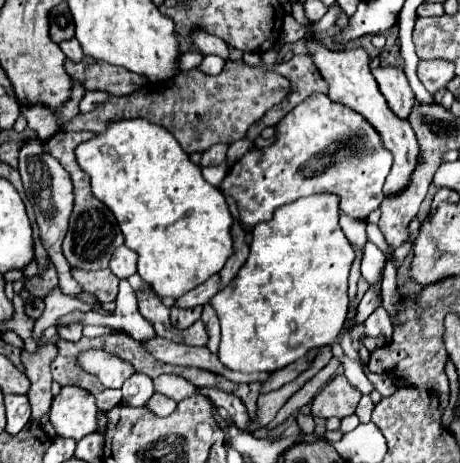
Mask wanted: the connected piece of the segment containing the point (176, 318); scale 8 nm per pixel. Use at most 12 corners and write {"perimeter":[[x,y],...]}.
{"perimeter":[[172,306],[170,320],[174,328],[184,330],[200,320],[202,306],[178,310]]}

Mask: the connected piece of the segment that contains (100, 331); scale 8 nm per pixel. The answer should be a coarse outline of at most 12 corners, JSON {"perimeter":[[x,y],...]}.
{"perimeter":[[84,326],[84,336],[96,338],[116,334],[110,326]]}

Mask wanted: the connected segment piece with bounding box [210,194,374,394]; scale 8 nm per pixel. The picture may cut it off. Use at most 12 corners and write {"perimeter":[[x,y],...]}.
{"perimeter":[[334,194],[276,208],[210,300],[226,368],[337,341],[354,250]]}

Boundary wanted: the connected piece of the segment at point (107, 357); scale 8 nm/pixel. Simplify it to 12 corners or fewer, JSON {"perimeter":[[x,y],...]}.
{"perimeter":[[84,350],[76,364],[106,388],[122,388],[132,364],[104,350]]}

